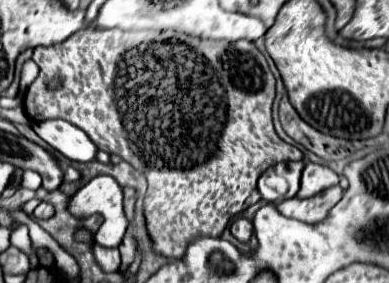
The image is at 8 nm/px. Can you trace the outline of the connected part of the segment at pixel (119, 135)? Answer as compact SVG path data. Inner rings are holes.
M87 27L83 31L77 31L75 35L67 37L63 43L55 43L49 47L35 47L33 49L33 60L30 59L24 63L21 70L21 93L25 93L25 111L31 121L45 121L45 119L65 119L73 125L77 125L81 131L87 133L87 137L107 153L115 153L127 163L131 163L135 169L145 173L149 189L145 195L145 219L147 219L147 229L149 235L155 243L155 251L161 251L165 257L175 257L179 259L185 255L187 245L197 239L197 235L221 235L231 217L237 213L245 211L249 205L259 201L257 193L257 179L261 171L265 171L271 163L277 161L297 161L303 159L303 153L279 139L275 133L273 121L271 121L271 105L275 99L275 77L265 61L265 57L259 53L259 49L251 41L207 41L207 39L195 39L183 33L175 31L121 31L121 29L99 29L99 27ZM61 77L63 85L59 91L51 91L47 85L51 79Z

